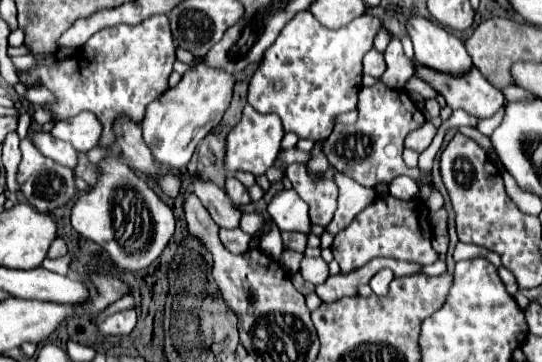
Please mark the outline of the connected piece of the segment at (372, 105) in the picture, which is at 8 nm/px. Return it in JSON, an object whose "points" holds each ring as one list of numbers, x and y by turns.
{"points":[[377,81,373,87,363,87,359,91,357,121,353,125,337,123,333,133,323,141,323,153,331,167,355,179,363,187,373,189,379,183,387,185,399,175,411,175,411,169,401,157,403,139,423,123,423,113,403,91,389,89,381,81]]}

